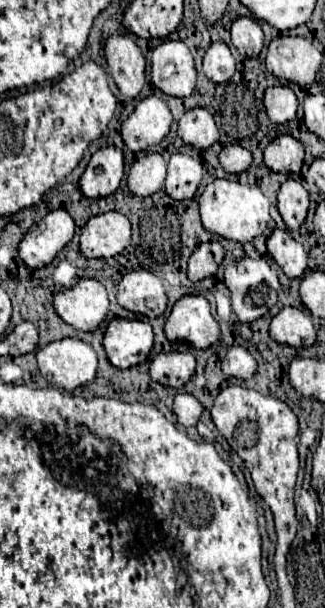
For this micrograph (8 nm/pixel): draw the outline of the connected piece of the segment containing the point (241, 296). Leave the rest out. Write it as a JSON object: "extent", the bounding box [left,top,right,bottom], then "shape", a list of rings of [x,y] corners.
{"extent":[225,257,279,323],"shape":[[[243,257],[239,261],[233,261],[225,267],[225,285],[231,293],[233,311],[239,317],[239,321],[249,323],[269,313],[269,309],[277,303],[277,291],[279,291],[279,279],[277,273],[269,267],[263,259],[249,259]]]}

